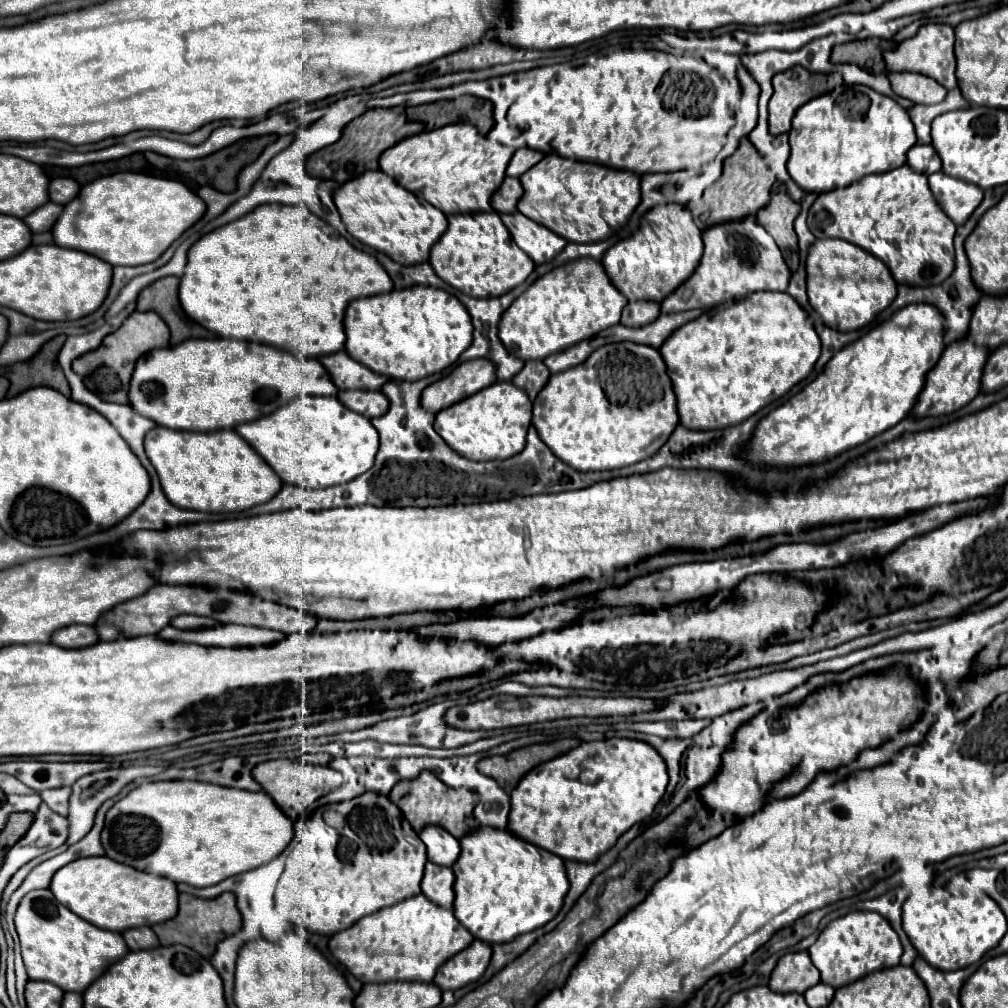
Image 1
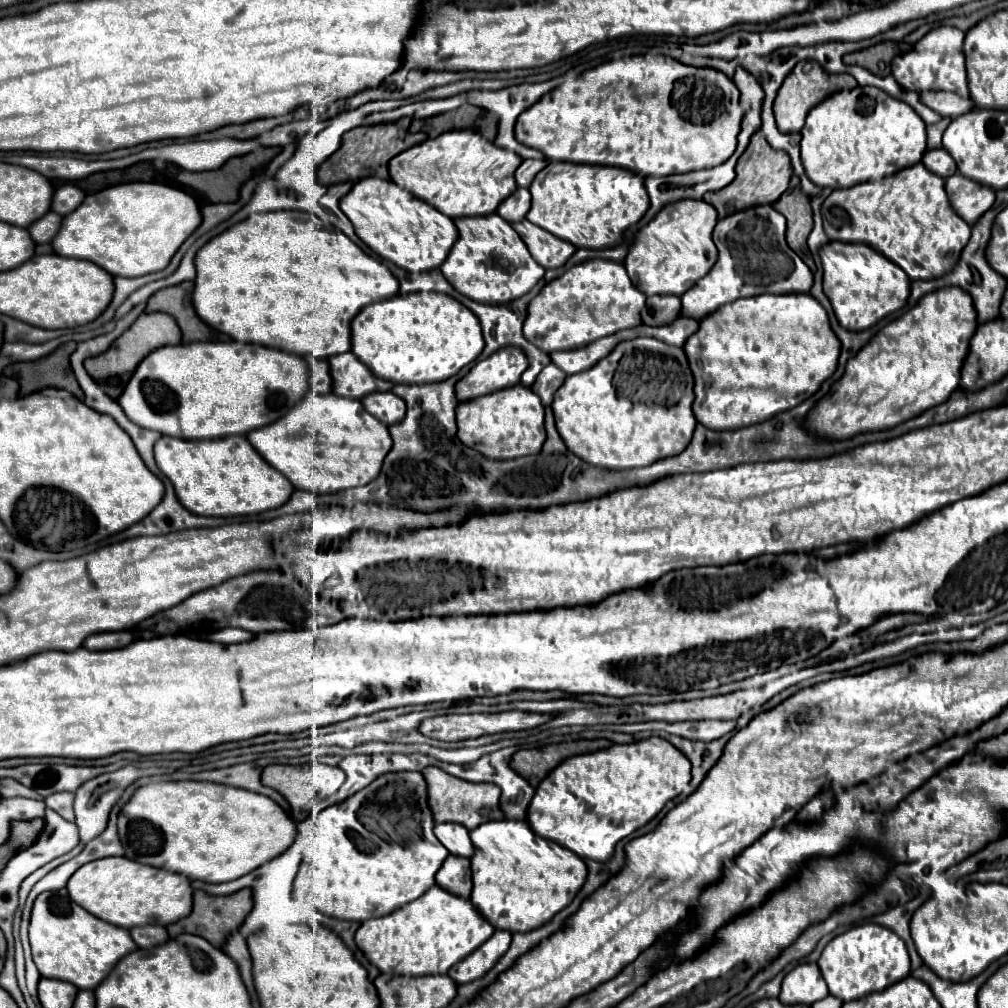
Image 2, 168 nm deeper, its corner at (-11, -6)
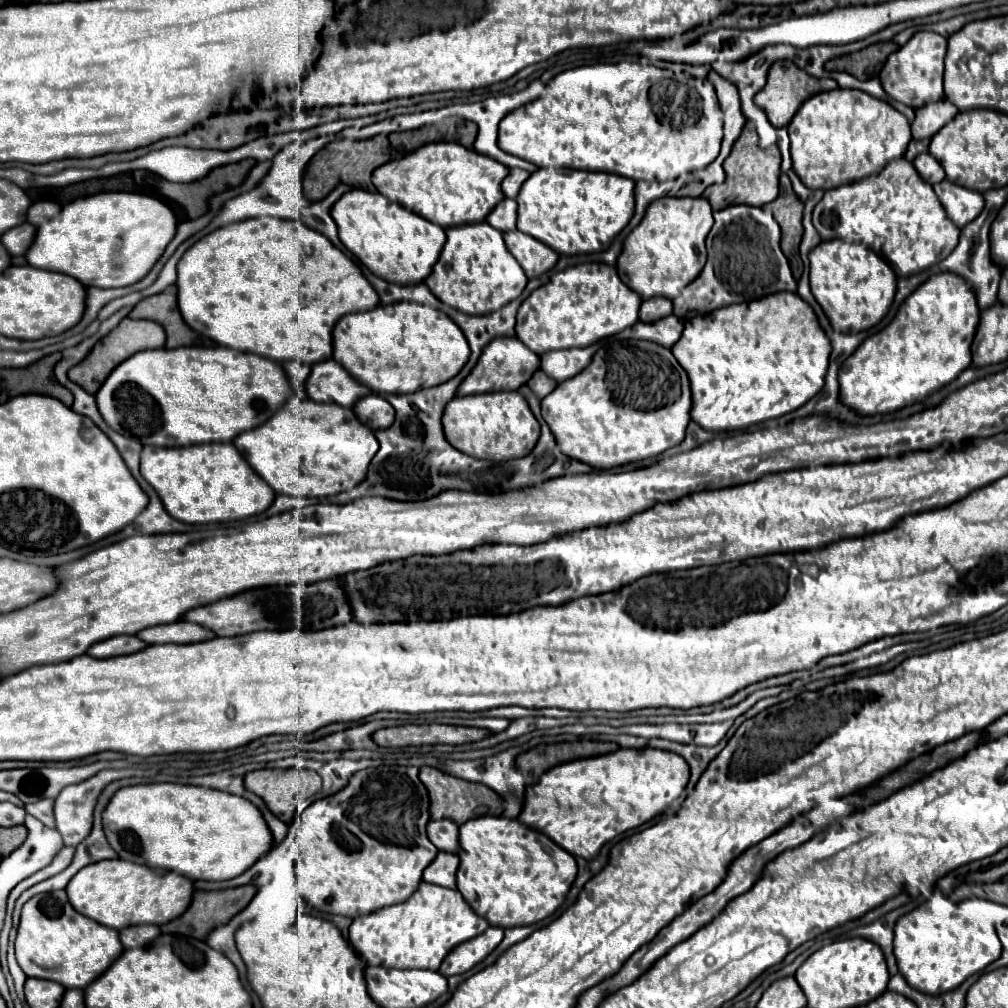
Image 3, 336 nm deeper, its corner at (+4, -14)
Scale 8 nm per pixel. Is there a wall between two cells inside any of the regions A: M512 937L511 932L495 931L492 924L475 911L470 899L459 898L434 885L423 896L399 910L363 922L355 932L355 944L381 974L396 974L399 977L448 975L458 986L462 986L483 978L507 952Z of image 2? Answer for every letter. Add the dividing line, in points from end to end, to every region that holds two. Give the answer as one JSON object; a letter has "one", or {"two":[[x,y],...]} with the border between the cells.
{"A":{"two":[[496,931],[471,953],[457,961],[447,971],[448,974]]}}

